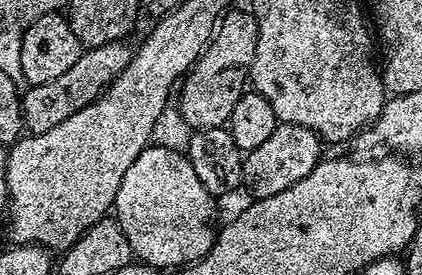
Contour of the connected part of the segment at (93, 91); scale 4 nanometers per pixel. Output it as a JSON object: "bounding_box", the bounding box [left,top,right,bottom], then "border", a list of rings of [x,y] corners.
{"bounding_box":[21,41,132,135],"border":[[[119,41],[83,50],[80,61],[76,61],[76,65],[72,65],[72,69],[65,71],[62,76],[56,77],[56,81],[44,81],[44,85],[35,87],[27,86],[21,96],[25,130],[31,135],[48,133],[48,129],[60,125],[60,121],[72,117],[72,113],[80,113],[84,105],[97,99],[128,65],[132,54],[132,47],[128,44],[129,42]]]}

